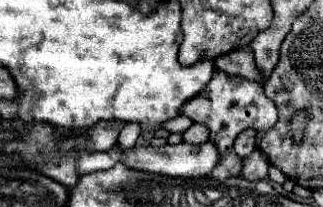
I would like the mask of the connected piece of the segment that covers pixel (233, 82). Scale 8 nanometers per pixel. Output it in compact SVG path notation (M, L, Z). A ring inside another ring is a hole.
M216 70L210 84L206 84L206 88L202 92L198 92L198 96L194 96L194 100L188 100L184 104L182 114L194 122L204 124L210 130L210 142L214 142L214 146L220 152L218 166L208 174L208 178L214 178L214 180L226 180L230 176L240 176L242 158L236 156L232 144L242 130L272 128L278 120L278 112L276 112L274 104L264 96L264 90L258 82L246 80L242 76L226 74L222 70Z

